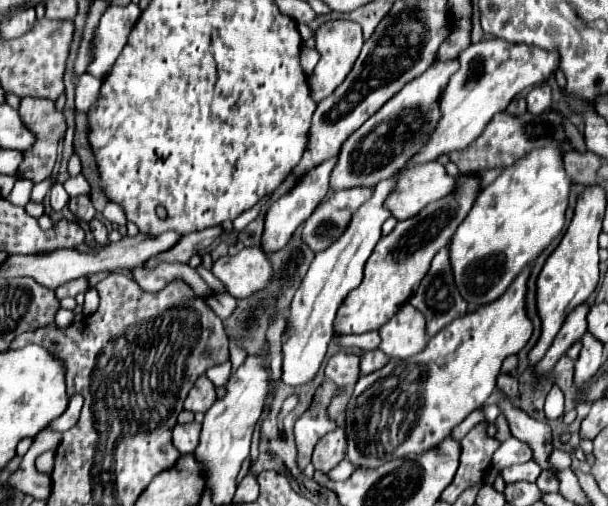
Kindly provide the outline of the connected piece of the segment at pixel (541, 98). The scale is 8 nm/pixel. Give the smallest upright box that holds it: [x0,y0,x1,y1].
[528,84,552,114]

